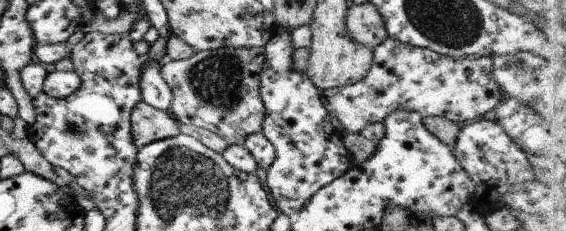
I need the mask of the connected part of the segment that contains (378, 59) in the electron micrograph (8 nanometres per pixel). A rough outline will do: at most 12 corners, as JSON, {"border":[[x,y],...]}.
{"border":[[385,37],[366,77],[324,89],[343,133],[397,109],[458,126],[503,99],[490,57]]}

